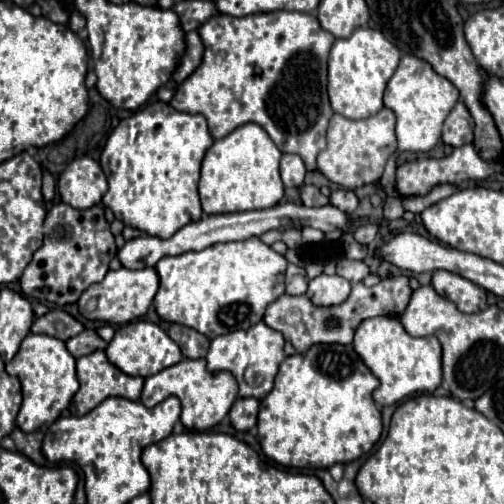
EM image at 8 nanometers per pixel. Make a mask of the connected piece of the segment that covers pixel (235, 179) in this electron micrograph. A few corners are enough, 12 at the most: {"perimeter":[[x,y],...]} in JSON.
{"perimeter":[[258,124],[202,160],[206,214],[264,210],[284,196],[282,152]]}

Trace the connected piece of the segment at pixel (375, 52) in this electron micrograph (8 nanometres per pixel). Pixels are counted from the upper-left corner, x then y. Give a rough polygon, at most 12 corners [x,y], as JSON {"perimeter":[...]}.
{"perimeter":[[356,28],[328,58],[332,110],[352,120],[384,108],[400,50]]}

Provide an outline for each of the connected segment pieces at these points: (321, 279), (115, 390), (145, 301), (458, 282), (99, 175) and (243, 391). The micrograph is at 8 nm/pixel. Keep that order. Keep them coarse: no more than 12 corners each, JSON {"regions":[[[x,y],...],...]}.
{"regions":[[[338,274],[310,280],[306,296],[316,306],[348,298],[350,282]],[[104,350],[76,360],[74,416],[102,400],[140,400],[144,378],[108,362]],[[108,270],[78,300],[88,320],[142,318],[158,274]],[[436,270],[434,290],[462,312],[486,308],[486,290],[460,274]],[[90,156],[74,158],[58,178],[62,202],[98,204],[106,176]],[[258,322],[216,336],[210,372],[232,372],[240,396],[272,390],[284,336]]]}

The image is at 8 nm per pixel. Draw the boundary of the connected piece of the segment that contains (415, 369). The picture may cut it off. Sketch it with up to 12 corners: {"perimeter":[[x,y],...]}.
{"perimeter":[[394,316],[366,318],[354,350],[392,406],[442,382],[438,338]]}

